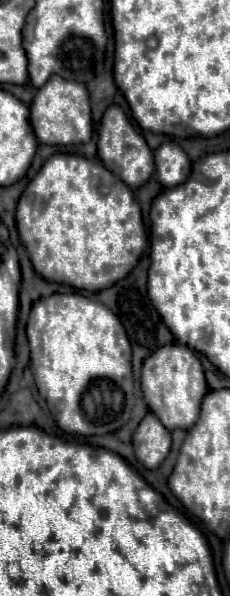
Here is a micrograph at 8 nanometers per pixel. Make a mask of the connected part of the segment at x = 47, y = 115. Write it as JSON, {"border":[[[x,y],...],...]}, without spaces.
{"border":[[[51,76],[51,80],[33,98],[31,124],[41,144],[49,144],[49,146],[87,144],[93,134],[87,88],[79,82],[69,82],[69,80],[63,80],[61,76]]]}

